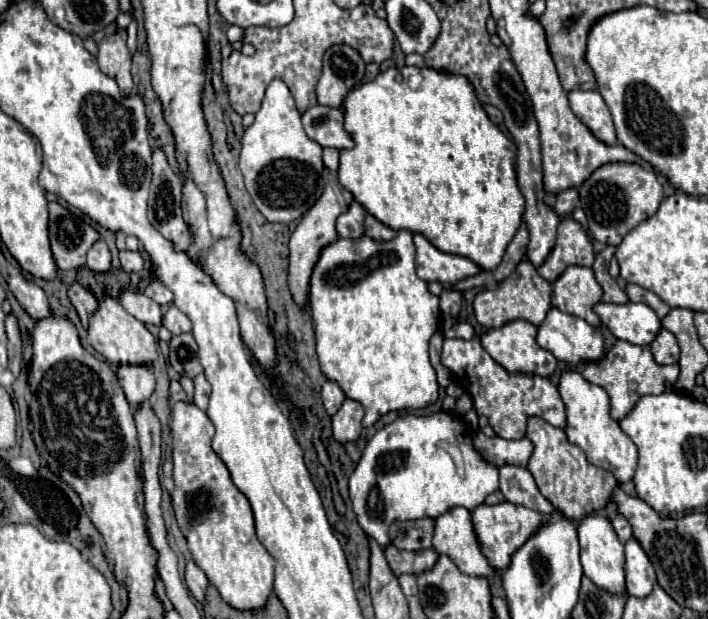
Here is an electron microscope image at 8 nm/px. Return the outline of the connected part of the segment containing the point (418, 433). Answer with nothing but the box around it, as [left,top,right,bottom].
[349,412,499,548]

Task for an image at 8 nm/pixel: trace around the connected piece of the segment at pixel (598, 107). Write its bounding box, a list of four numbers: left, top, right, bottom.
[569,90,615,144]

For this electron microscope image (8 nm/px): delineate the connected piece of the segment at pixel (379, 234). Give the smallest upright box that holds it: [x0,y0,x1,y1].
[365,214,397,242]

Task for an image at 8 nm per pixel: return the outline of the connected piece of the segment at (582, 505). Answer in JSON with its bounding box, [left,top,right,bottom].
[527,418,619,520]

